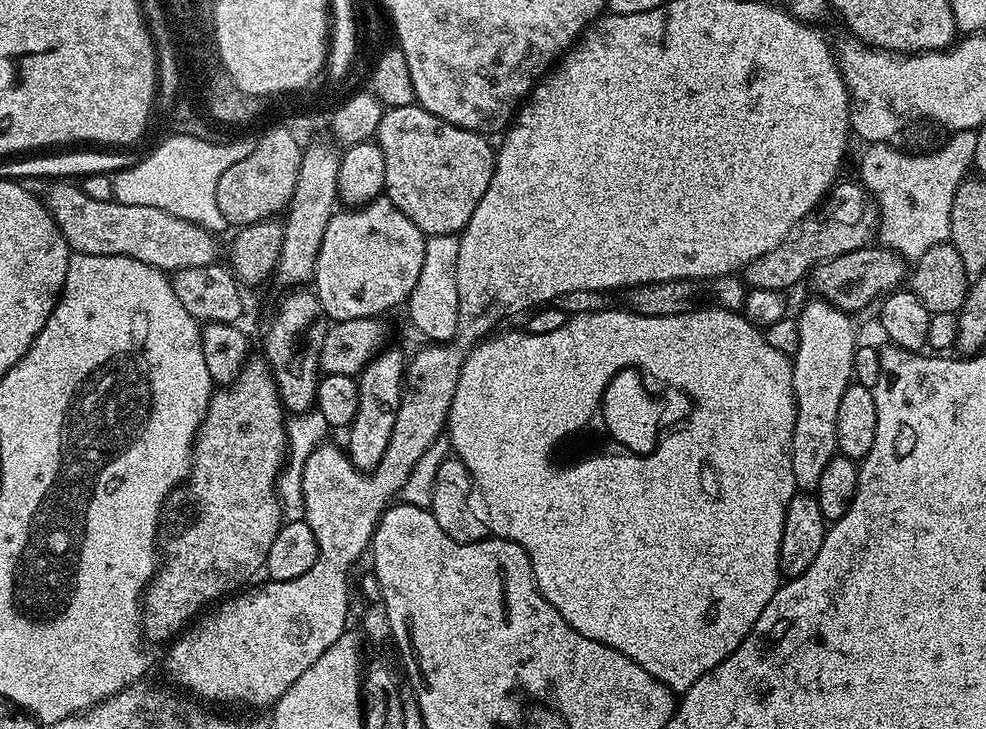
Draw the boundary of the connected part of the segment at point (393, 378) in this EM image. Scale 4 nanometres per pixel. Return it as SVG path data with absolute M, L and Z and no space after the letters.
M391 346L385 347L375 358L370 361L364 369L359 374L356 380L356 385L358 386L358 414L354 414L350 427L347 429L346 435L348 435L348 452L346 448L346 456L352 459L352 464L356 467L355 471L360 474L367 474L372 471L372 469L378 466L378 462L382 462L382 454L386 454L386 446L390 446L390 434L394 434L394 422L398 418L398 410L400 409L400 397L402 395L402 389L406 384L406 356L403 356L396 348L391 348Z

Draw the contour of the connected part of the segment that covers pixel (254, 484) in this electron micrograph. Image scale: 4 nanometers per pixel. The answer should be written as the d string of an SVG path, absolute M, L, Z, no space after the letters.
M249 359L231 386L213 391L208 413L196 434L188 479L168 497L163 509L158 529L162 563L148 581L142 597L142 627L149 641L168 642L179 636L189 627L191 616L199 617L213 602L223 601L229 594L243 589L247 585L244 583L263 569L282 523L278 481L287 450L286 409L280 402L272 369L263 359Z

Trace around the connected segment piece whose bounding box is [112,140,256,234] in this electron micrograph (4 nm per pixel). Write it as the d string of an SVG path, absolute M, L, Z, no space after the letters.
M172 140L172 144L161 146L152 160L137 159L129 168L122 168L112 176L114 199L126 206L154 206L166 210L166 214L186 218L186 222L194 222L207 232L220 234L229 223L222 210L218 210L218 178L234 162L242 162L255 145L256 140L250 144L232 144L232 148L215 148L213 144L196 144L196 140Z

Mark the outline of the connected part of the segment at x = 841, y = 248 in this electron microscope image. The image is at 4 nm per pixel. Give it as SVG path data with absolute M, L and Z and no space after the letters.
M837 183L834 188L835 196L836 204L829 208L821 207L815 214L805 216L792 227L781 244L774 246L774 250L744 265L742 279L749 289L784 292L794 287L803 276L805 279L820 264L842 254L850 254L850 250L869 247L873 243L880 226L880 213L875 200L869 196L863 184Z

